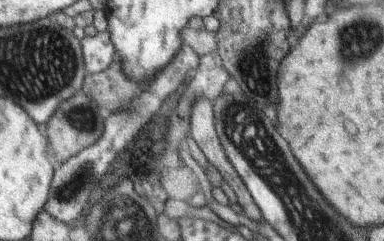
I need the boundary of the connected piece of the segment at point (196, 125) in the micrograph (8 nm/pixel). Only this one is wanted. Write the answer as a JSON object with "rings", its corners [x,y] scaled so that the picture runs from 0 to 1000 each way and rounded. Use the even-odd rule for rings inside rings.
{"rings":[[[518,402],[492,461],[492,564],[516,602],[544,680],[563,697],[573,734],[604,784],[620,867],[633,876],[651,917],[672,925],[682,896],[661,851],[646,788],[609,710],[607,685],[586,647],[560,539],[555,440],[534,402]]]}

